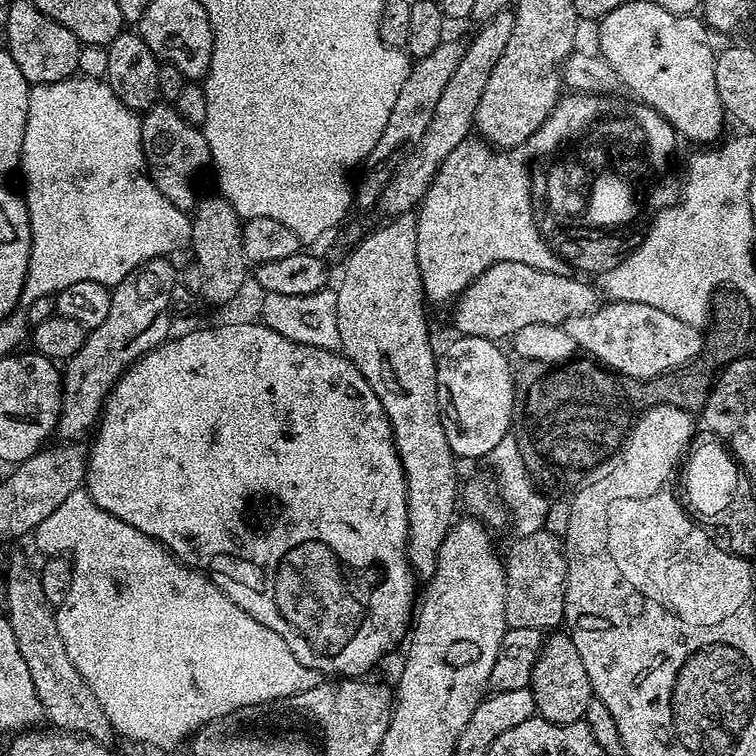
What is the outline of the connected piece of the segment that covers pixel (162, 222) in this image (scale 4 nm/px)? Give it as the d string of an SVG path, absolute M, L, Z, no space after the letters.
M79 74L70 80L54 82L53 84L37 84L29 87L30 110L26 114L26 134L20 151L19 175L24 175L22 195L24 203L28 205L30 218L30 262L24 283L24 293L20 295L20 304L33 304L40 296L55 297L66 286L74 282L98 282L109 286L121 283L124 278L140 268L148 260L167 257L168 252L175 248L185 247L189 243L189 213L178 210L173 204L158 202L158 193L154 185L149 182L148 173L144 167L144 151L142 150L142 134L140 133L141 117L121 102L118 94L104 80L92 80L89 76Z

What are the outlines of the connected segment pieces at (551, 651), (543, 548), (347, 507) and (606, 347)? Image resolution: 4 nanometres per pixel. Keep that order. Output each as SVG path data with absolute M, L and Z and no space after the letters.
M556 630L545 639L539 654L536 655L532 682L536 711L544 719L555 724L572 724L575 720L583 720L586 706L592 701L590 678L586 678L586 666L582 666L582 657L567 631Z
M545 530L513 539L512 549L503 557L506 578L506 622L509 628L556 630L564 624L566 558L559 535Z
M263 322L255 323L220 324L217 328L196 328L193 332L182 333L181 336L175 337L173 335L154 350L147 352L142 358L135 360L122 374L122 378L117 384L113 386L112 393L104 402L98 427L95 429L95 432L97 431L96 441L93 442L92 448L90 444L86 452L86 490L92 495L94 502L98 502L98 506L102 506L102 510L114 514L114 518L122 518L122 522L126 522L131 528L136 528L142 534L152 536L169 549L180 563L195 566L205 576L211 578L228 595L230 602L234 602L239 608L246 610L246 614L250 614L250 618L262 622L262 626L277 632L286 642L286 646L290 646L294 658L298 658L298 662L302 662L302 666L310 666L316 672L327 674L332 678L360 678L368 674L368 671L400 639L403 641L409 635L410 621L414 616L414 601L418 596L418 588L416 592L418 580L408 561L406 478L402 470L402 462L398 458L392 427L386 418L386 410L382 410L382 402L378 402L378 394L374 394L374 390L370 390L370 382L366 382L366 378L362 378L360 371L349 362L347 356L339 351L331 352L330 350L322 350L318 346L306 346L302 342L290 342L290 338L282 338L282 334L270 330Z
M613 300L611 302L601 303L593 312L587 312L581 316L570 318L563 324L564 329L570 334L570 338L574 338L577 349L581 353L587 354L591 359L601 363L606 368L612 369L613 372L618 372L622 376L629 376L638 381L652 380L656 376L665 376L668 372L675 372L677 368L685 367L699 357L702 351L702 332L701 329L690 326L686 322L682 322L679 318L674 318L670 314L664 313L663 310L654 310L654 306L642 306L642 302L622 302L621 300Z

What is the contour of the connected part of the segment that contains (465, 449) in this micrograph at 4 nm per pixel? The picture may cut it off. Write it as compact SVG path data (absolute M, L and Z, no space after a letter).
M461 336L455 337L456 341L449 346L443 353L439 353L436 361L436 385L438 386L438 406L440 407L440 413L442 414L442 430L446 430L446 442L450 442L450 450L461 461L464 460L476 460L479 458L487 458L491 451L494 450L494 446L497 446L498 442L502 441L502 438L506 438L510 434L512 426L512 407L514 406L514 386L517 381L512 377L512 368L508 365L508 360L504 357L504 352L500 349L501 345L495 340L487 340L481 336Z

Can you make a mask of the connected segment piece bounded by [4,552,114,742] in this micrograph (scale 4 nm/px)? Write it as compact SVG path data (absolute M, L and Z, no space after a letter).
M20 552L8 556L8 565L4 568L4 600L8 603L6 615L10 630L14 630L26 666L30 666L30 682L34 682L47 723L62 732L74 732L77 736L88 736L101 742L111 741L114 733L110 718L106 718L106 710L102 710L74 662L70 662L70 654L66 654L66 646L62 646L63 636L58 632L57 613L53 605L46 602L46 594L42 594L40 573Z

